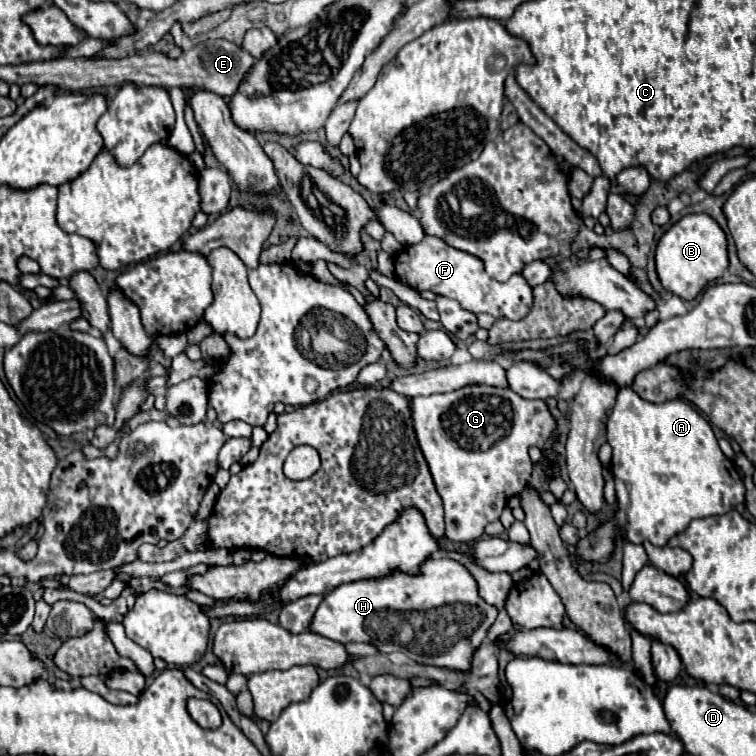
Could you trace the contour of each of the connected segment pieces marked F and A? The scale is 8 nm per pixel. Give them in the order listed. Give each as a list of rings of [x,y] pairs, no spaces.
[[[424,236],[418,244],[406,246],[394,258],[394,270],[396,270],[396,278],[400,282],[406,282],[410,288],[418,292],[430,290],[434,294],[454,298],[460,302],[464,310],[472,314],[486,312],[492,314],[494,318],[522,320],[530,312],[534,302],[532,288],[522,274],[510,276],[508,282],[496,282],[484,272],[484,262],[480,258],[452,248],[436,236]]]
[[[620,388],[616,406],[608,420],[608,444],[612,446],[612,476],[616,488],[616,504],[612,518],[602,522],[594,532],[586,534],[578,540],[574,562],[608,562],[614,552],[614,540],[624,532],[624,538],[632,544],[642,544],[644,540],[654,546],[666,546],[666,542],[684,532],[688,524],[696,518],[708,518],[716,514],[724,514],[734,510],[744,502],[744,482],[734,466],[728,460],[710,428],[710,424],[698,414],[690,404],[682,400],[668,400],[660,404],[652,404],[636,396],[632,388]]]

